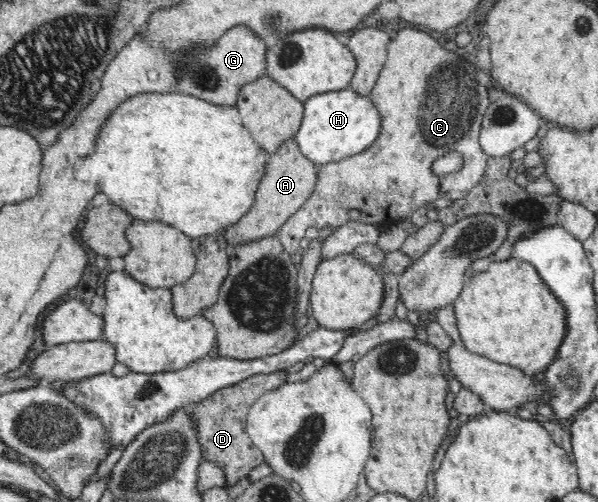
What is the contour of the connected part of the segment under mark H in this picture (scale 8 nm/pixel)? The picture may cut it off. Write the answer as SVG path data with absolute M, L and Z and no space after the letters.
M347 88L322 93L304 102L303 118L295 140L301 152L319 167L368 149L376 141L380 130L380 114L371 97L364 98Z

